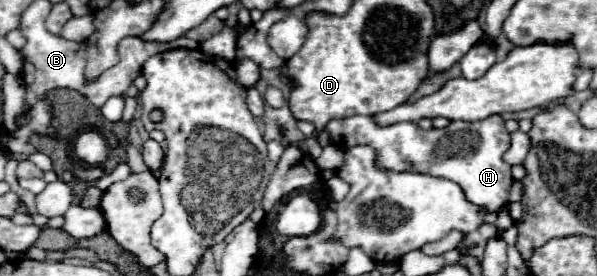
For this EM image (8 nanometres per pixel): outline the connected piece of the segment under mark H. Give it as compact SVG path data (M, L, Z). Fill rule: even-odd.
M349 116L341 120L331 120L327 124L331 142L339 148L351 148L359 144L375 146L379 154L377 162L389 170L403 172L423 172L431 176L441 176L457 182L467 200L487 208L487 212L497 210L507 202L509 188L513 184L511 164L503 162L503 154L509 150L511 136L505 128L501 116L489 116L481 122L461 122L453 120L445 128L423 130L415 122L397 122L391 126L379 126L373 116Z

